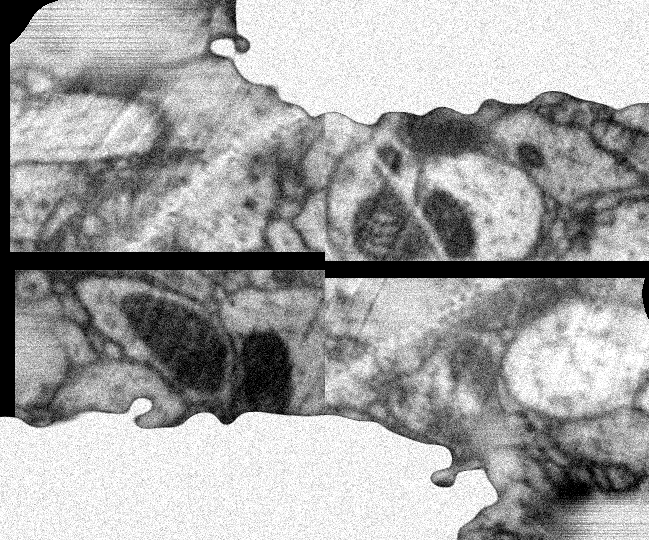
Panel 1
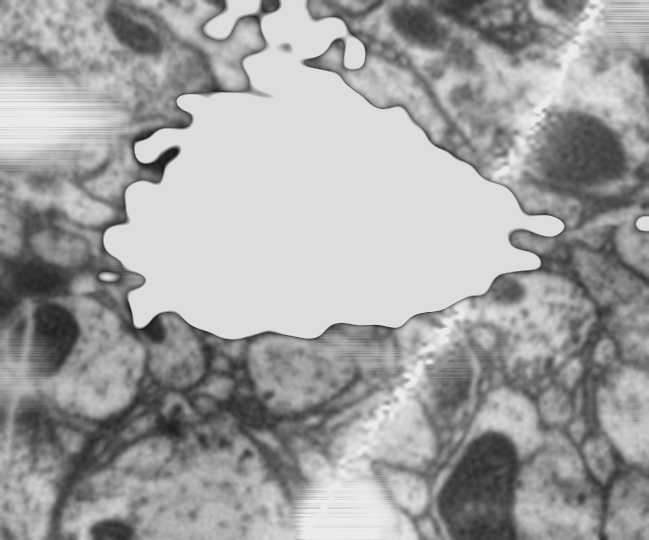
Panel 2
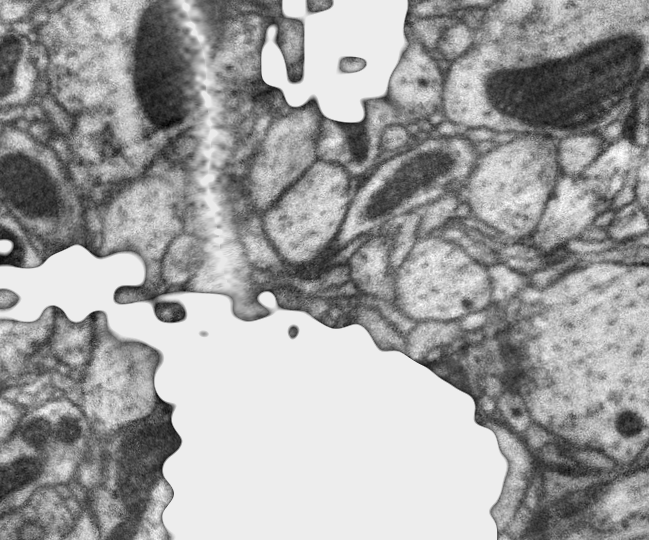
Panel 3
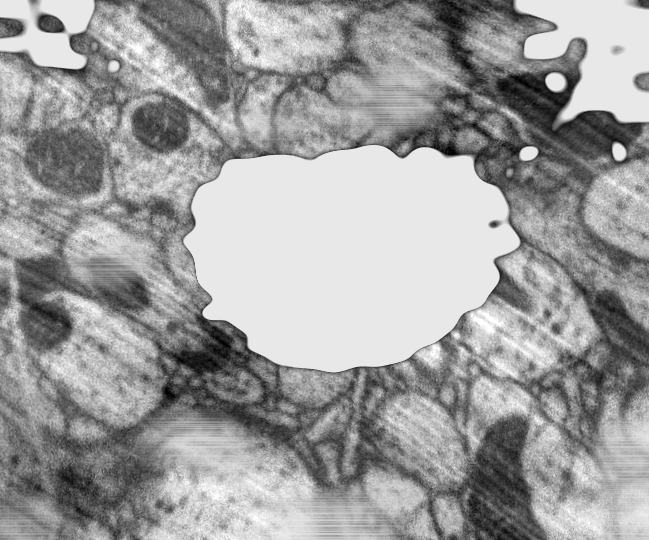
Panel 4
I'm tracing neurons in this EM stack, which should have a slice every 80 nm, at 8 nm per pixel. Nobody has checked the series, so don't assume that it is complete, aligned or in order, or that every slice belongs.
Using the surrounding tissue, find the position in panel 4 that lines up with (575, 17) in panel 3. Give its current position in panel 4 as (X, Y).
(565, 523)

